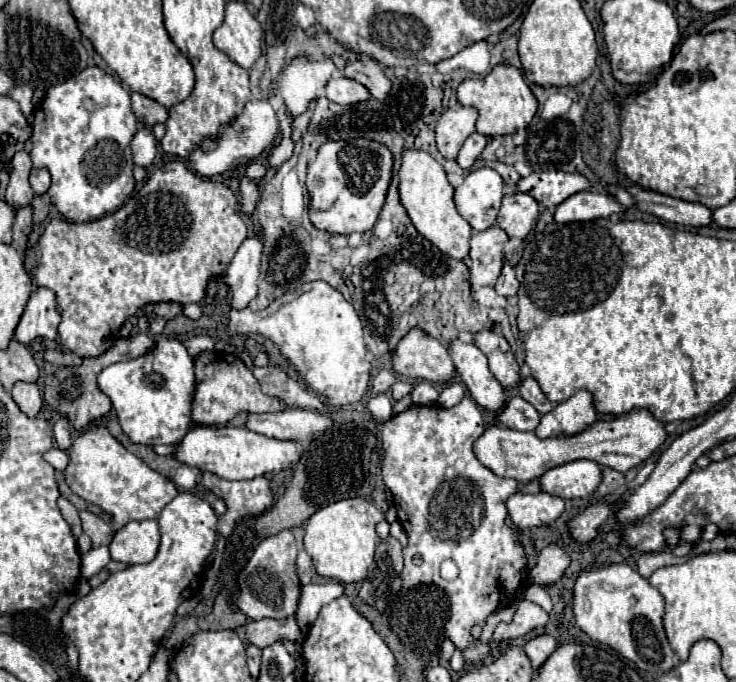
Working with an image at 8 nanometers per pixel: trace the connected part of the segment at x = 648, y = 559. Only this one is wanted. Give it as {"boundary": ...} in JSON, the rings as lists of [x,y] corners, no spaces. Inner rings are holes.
{"boundary":[[[654,552],[654,554],[642,554],[638,560],[638,572],[646,578],[650,578],[650,574],[662,566],[670,566],[670,564],[681,564],[687,561],[682,557],[677,557],[672,552]]]}

